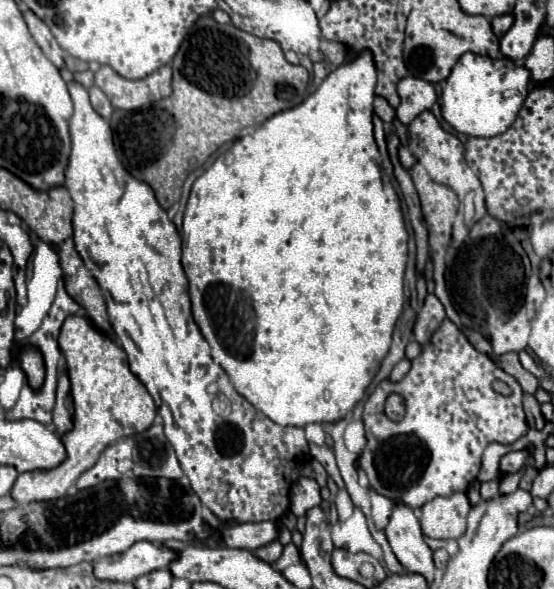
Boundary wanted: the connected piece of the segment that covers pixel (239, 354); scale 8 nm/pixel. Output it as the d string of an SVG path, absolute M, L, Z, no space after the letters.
M368 51L354 61L336 67L322 85L298 107L280 111L266 119L254 133L244 135L226 153L222 153L192 185L182 227L184 271L190 281L192 313L204 339L212 347L212 359L226 371L234 389L256 409L278 425L304 427L308 423L334 423L342 419L362 399L380 361L390 351L392 331L404 303L404 267L408 259L408 231L400 199L382 169L378 145L374 141L373 102L376 67Z

